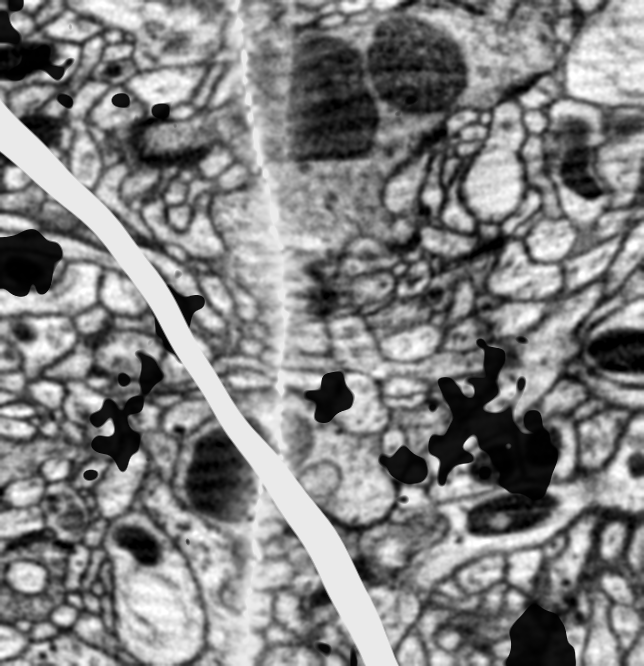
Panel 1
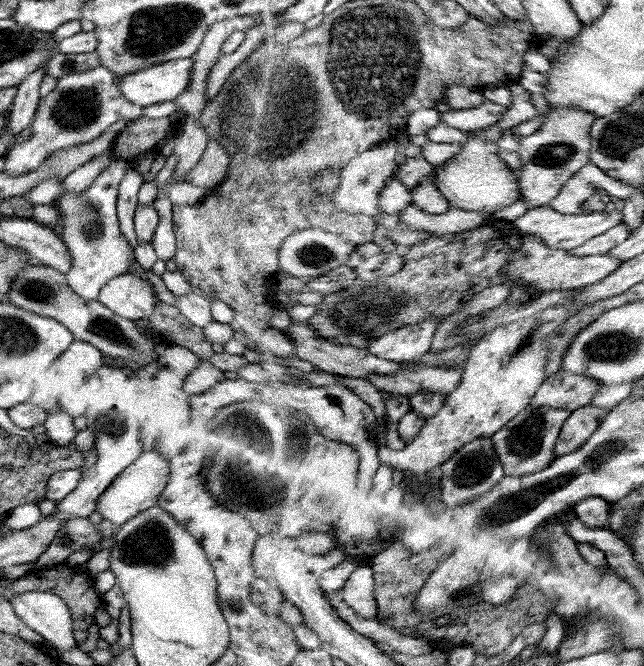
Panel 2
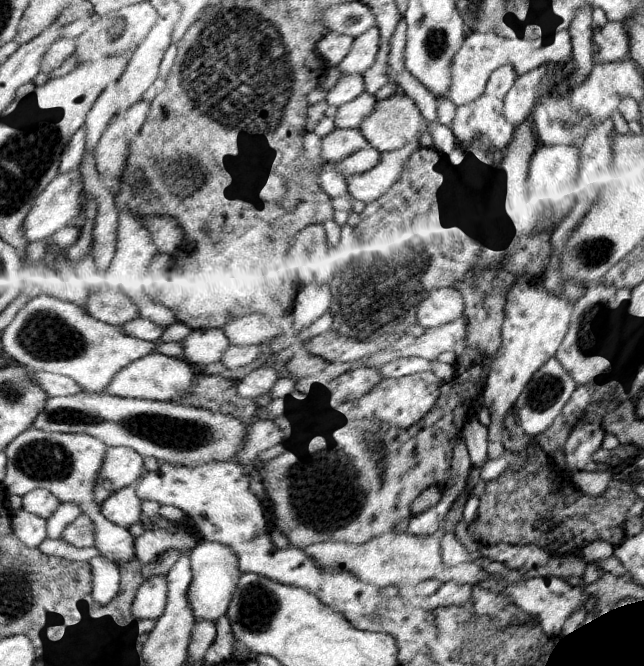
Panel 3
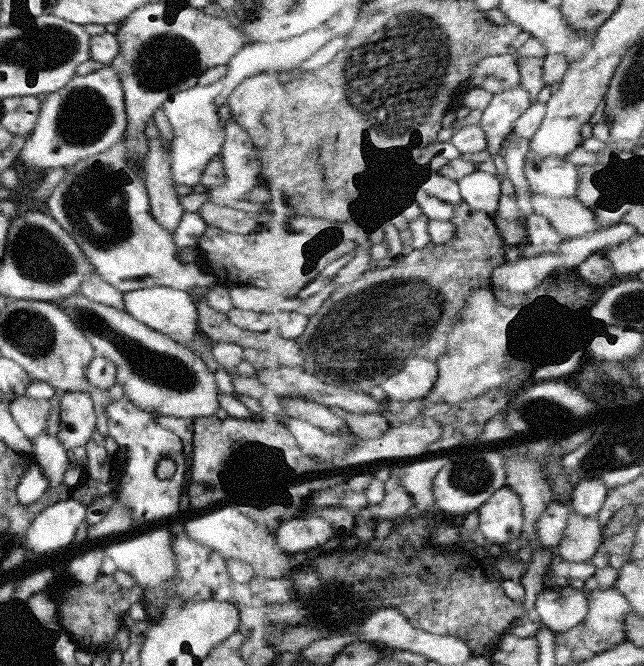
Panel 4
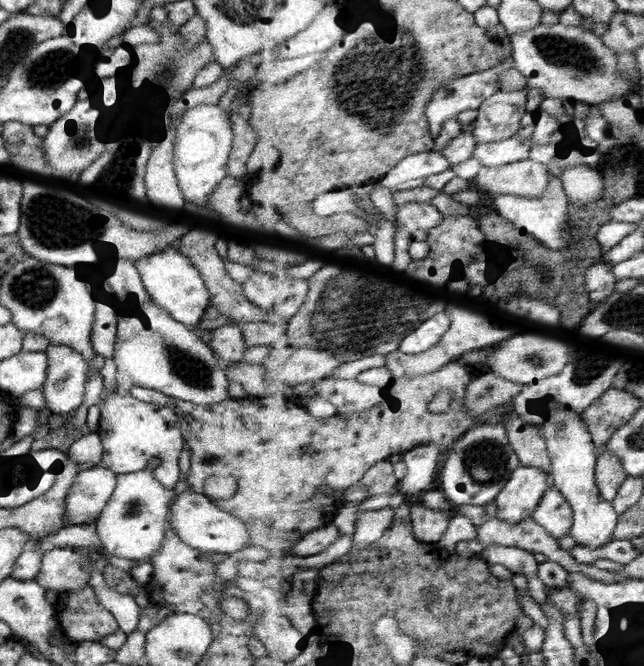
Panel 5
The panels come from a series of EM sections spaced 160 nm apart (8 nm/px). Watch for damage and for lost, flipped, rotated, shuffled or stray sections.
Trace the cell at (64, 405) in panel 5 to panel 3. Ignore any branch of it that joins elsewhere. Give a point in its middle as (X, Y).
(122, 510)

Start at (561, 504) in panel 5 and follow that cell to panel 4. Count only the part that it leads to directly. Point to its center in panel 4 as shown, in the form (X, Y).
(554, 527)

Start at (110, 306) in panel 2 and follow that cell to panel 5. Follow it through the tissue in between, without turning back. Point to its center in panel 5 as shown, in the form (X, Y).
(168, 280)

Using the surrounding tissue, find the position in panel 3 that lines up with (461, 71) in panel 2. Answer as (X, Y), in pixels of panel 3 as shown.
(326, 22)

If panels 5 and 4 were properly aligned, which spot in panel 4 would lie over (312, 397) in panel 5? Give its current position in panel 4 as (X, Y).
(301, 425)

